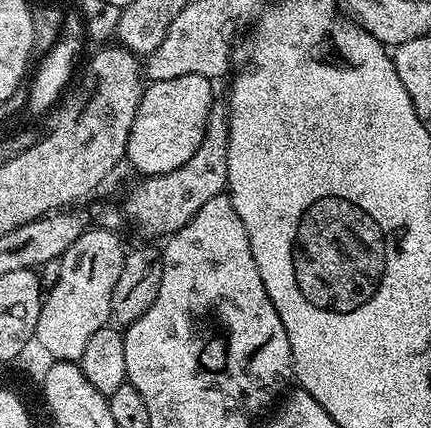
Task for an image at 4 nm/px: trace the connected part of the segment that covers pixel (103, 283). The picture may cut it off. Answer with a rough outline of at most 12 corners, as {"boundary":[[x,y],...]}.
{"boundary":[[91,227],[63,252],[34,336],[78,362],[111,321],[125,256]]}

